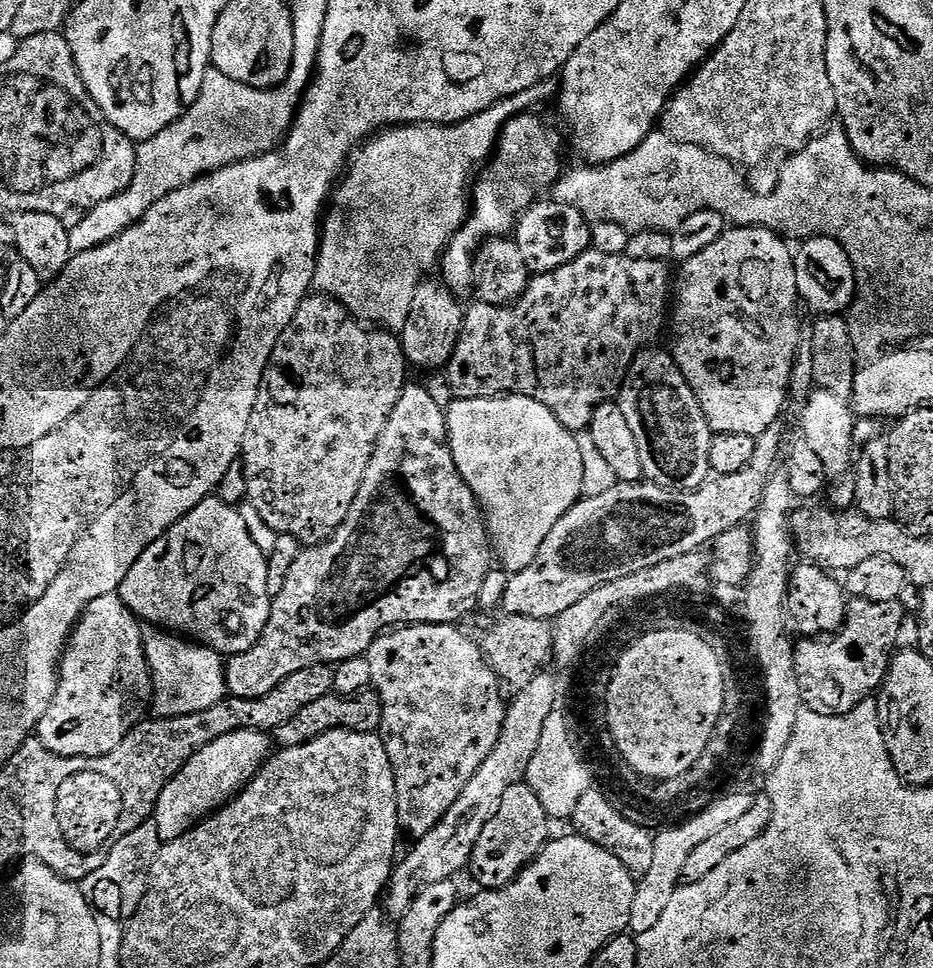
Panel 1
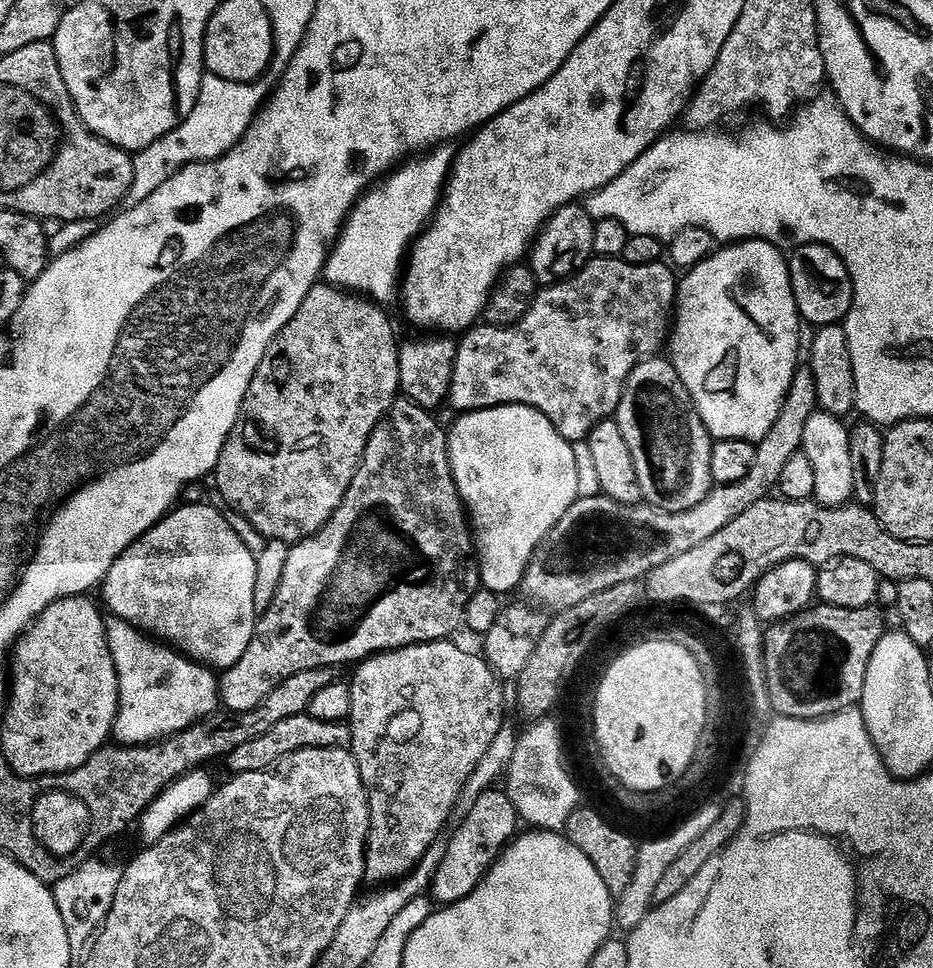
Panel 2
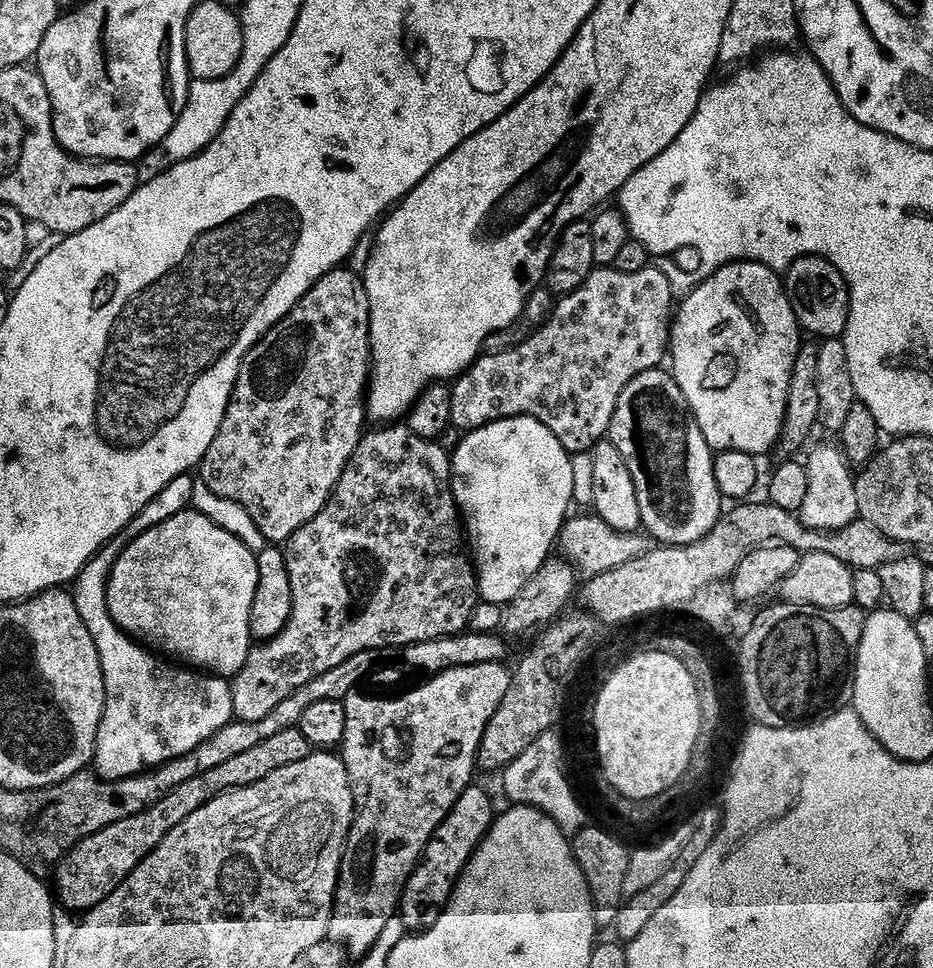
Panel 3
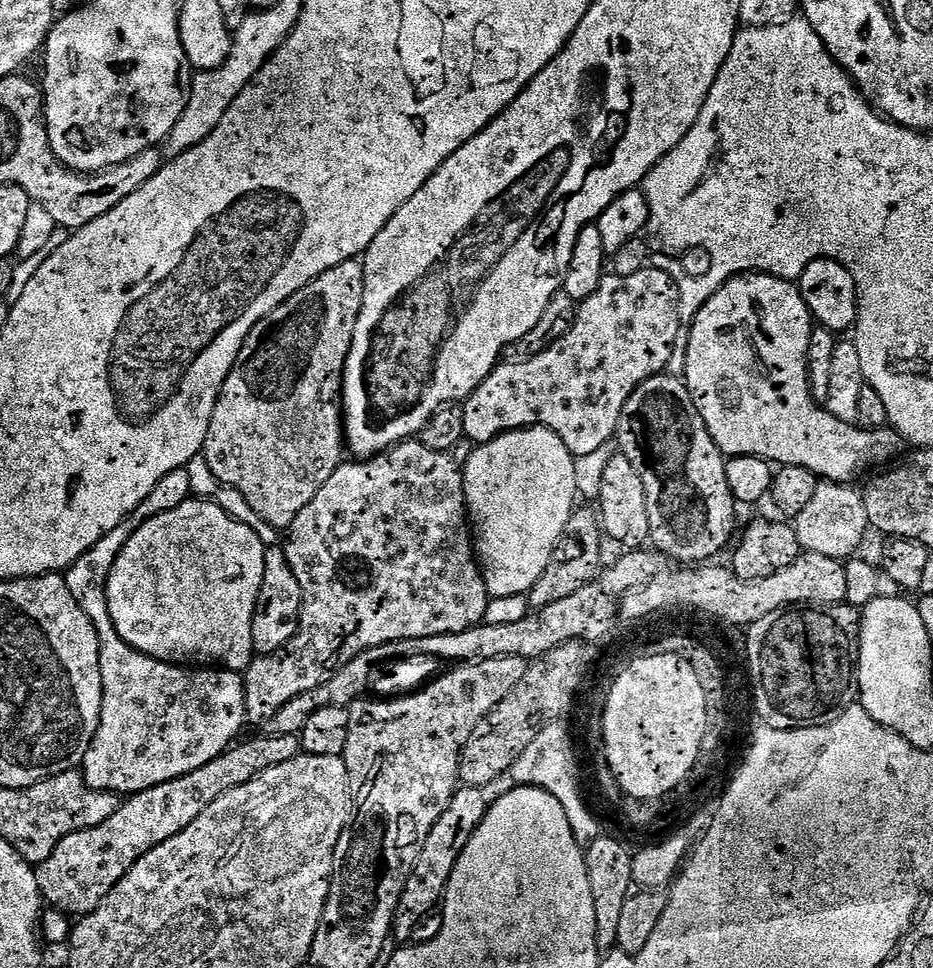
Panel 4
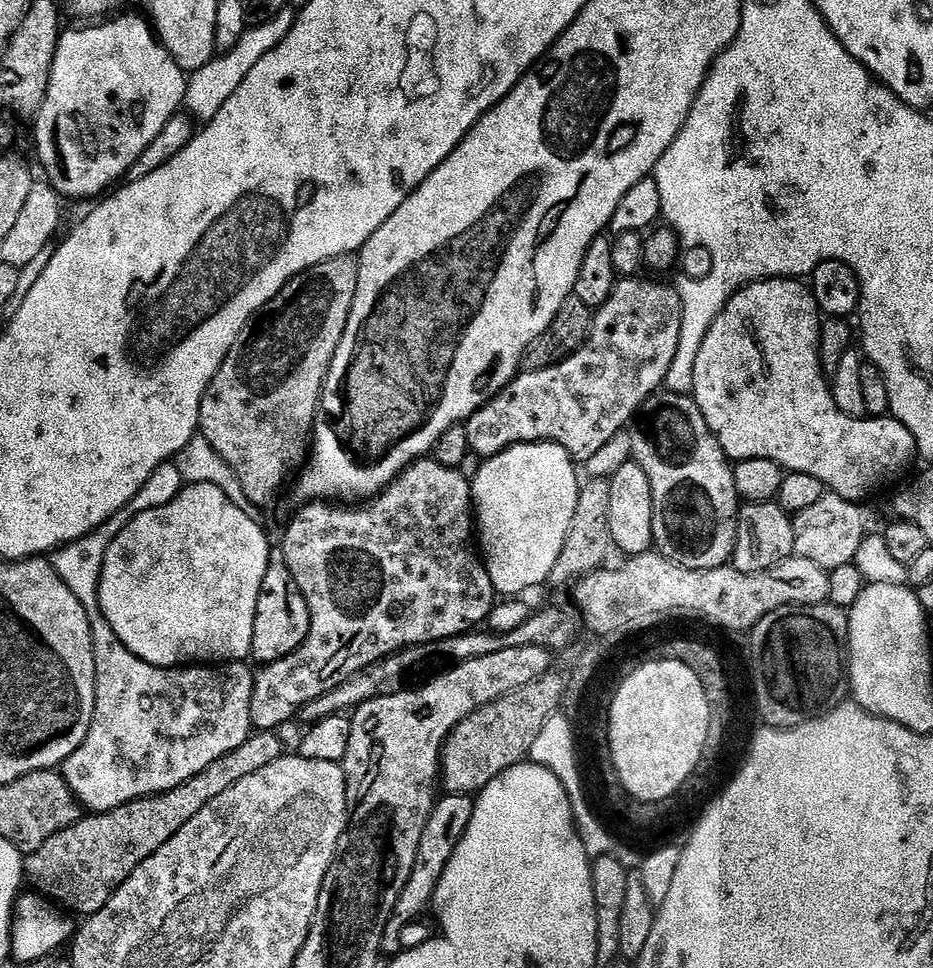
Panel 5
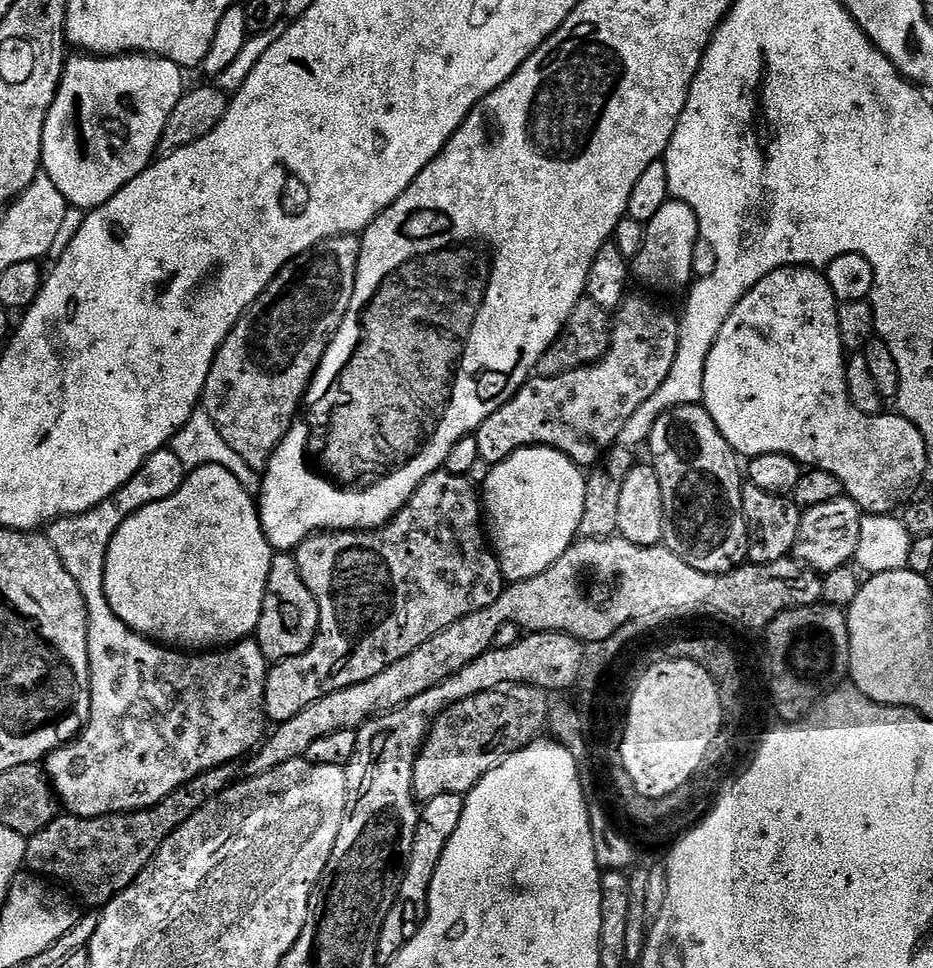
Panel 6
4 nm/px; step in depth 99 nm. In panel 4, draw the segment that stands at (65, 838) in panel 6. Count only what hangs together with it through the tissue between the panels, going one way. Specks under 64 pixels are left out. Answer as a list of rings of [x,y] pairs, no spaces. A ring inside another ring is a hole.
[[[261,734],[253,740],[243,740],[233,744],[218,758],[214,758],[214,762],[206,762],[206,766],[182,778],[174,778],[170,782],[162,782],[162,786],[132,793],[121,803],[118,810],[114,810],[114,814],[110,814],[110,818],[106,818],[106,822],[101,822],[98,826],[90,826],[90,830],[78,830],[74,834],[66,834],[66,838],[62,838],[62,842],[54,846],[54,852],[50,854],[50,858],[46,858],[46,862],[35,865],[36,881],[41,897],[47,903],[49,900],[55,911],[62,912],[69,918],[90,915],[106,898],[106,894],[110,894],[110,890],[114,890],[114,886],[122,882],[122,878],[131,870],[134,862],[150,854],[150,850],[162,846],[162,842],[174,838],[174,834],[182,834],[182,830],[186,830],[186,826],[190,826],[190,822],[194,822],[194,818],[198,818],[198,814],[202,814],[202,810],[206,810],[210,802],[218,802],[218,798],[226,794],[226,790],[234,790],[234,786],[242,786],[258,778],[258,774],[274,766],[282,766],[282,762],[290,762],[302,752],[300,737],[290,734],[277,736]]]

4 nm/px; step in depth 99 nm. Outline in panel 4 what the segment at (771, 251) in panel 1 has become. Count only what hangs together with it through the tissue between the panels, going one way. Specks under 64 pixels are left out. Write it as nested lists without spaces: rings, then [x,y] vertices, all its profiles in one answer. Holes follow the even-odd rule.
[[[745,272],[743,276],[734,276],[728,283],[723,284],[710,299],[701,303],[696,319],[687,329],[686,366],[682,379],[690,390],[694,406],[698,406],[698,414],[702,414],[702,422],[706,422],[706,430],[710,430],[714,442],[720,447],[720,451],[724,453],[725,457],[754,456],[757,460],[767,460],[776,466],[785,464],[802,466],[819,476],[821,481],[851,485],[852,479],[862,475],[867,468],[872,468],[875,464],[891,465],[897,459],[895,456],[900,452],[902,441],[896,433],[896,429],[891,426],[883,426],[884,428],[876,428],[873,432],[867,432],[866,429],[860,428],[861,426],[847,424],[834,418],[828,413],[827,407],[817,406],[814,403],[808,381],[808,351],[810,350],[810,334],[813,327],[814,321],[810,310],[802,298],[799,287],[793,281],[779,280],[777,276],[767,276],[764,272]]]

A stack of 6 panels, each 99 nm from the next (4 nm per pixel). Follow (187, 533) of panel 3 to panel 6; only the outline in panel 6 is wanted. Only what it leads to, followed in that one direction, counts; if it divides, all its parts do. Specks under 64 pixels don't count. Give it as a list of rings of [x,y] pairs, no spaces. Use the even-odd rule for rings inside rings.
[[[207,464],[191,469],[184,477],[184,485],[173,496],[139,508],[121,523],[120,529],[113,534],[113,540],[105,556],[103,592],[113,614],[141,636],[149,637],[165,646],[175,646],[180,650],[212,650],[217,646],[231,646],[249,639],[256,631],[262,614],[262,602],[270,578],[273,555],[274,549],[268,543],[264,528],[260,525],[260,509],[253,493],[247,492],[242,482],[238,482],[238,478],[230,474],[230,470],[217,464]]]

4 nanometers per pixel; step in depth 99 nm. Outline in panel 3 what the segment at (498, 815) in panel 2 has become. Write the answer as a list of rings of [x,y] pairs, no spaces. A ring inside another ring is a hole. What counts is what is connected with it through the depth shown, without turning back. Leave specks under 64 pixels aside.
[[[469,786],[454,802],[450,814],[438,826],[438,830],[430,838],[426,850],[420,856],[420,862],[412,871],[411,878],[406,882],[404,893],[400,899],[398,916],[404,920],[407,931],[419,934],[428,931],[438,922],[438,918],[448,907],[452,892],[456,888],[464,867],[470,863],[478,846],[486,838],[492,828],[494,811],[492,800],[477,786]]]

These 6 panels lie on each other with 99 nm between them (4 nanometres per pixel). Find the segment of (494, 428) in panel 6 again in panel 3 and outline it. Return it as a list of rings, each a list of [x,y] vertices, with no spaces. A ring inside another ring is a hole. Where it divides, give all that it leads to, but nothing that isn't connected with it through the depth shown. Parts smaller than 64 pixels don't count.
[[[597,266],[590,274],[590,278],[586,278],[586,282],[582,282],[582,286],[578,286],[578,290],[574,290],[569,296],[559,297],[555,303],[556,309],[553,310],[552,317],[529,340],[527,338],[521,339],[518,347],[505,352],[489,352],[481,355],[480,359],[474,361],[461,376],[456,377],[451,385],[451,427],[453,429],[461,428],[461,433],[467,434],[476,428],[493,424],[499,420],[509,420],[515,416],[529,416],[538,422],[542,422],[542,426],[549,428],[558,438],[558,442],[562,442],[562,446],[570,454],[591,453],[596,445],[608,436],[610,422],[614,418],[614,410],[618,410],[618,398],[622,398],[622,390],[626,390],[626,386],[630,386],[630,382],[634,382],[634,378],[638,378],[638,374],[642,374],[651,368],[659,368],[665,363],[666,353],[670,348],[672,321],[674,319],[672,284],[668,281],[667,274],[659,272],[655,266],[649,266],[637,272],[619,272],[615,266]]]

